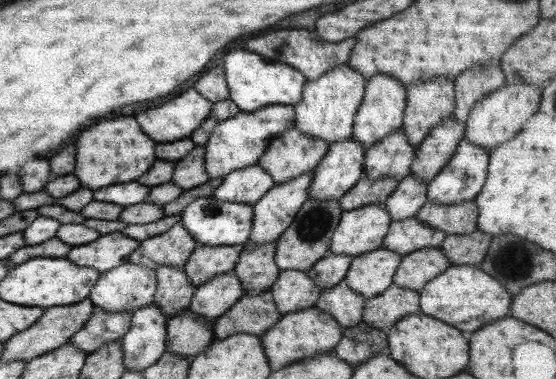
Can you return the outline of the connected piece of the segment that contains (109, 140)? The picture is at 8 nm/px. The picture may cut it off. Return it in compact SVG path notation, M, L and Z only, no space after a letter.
M120 116L114 120L106 120L96 124L96 128L84 130L76 140L76 164L74 176L80 186L94 190L110 184L132 182L142 176L155 161L155 142L144 136L132 116Z

